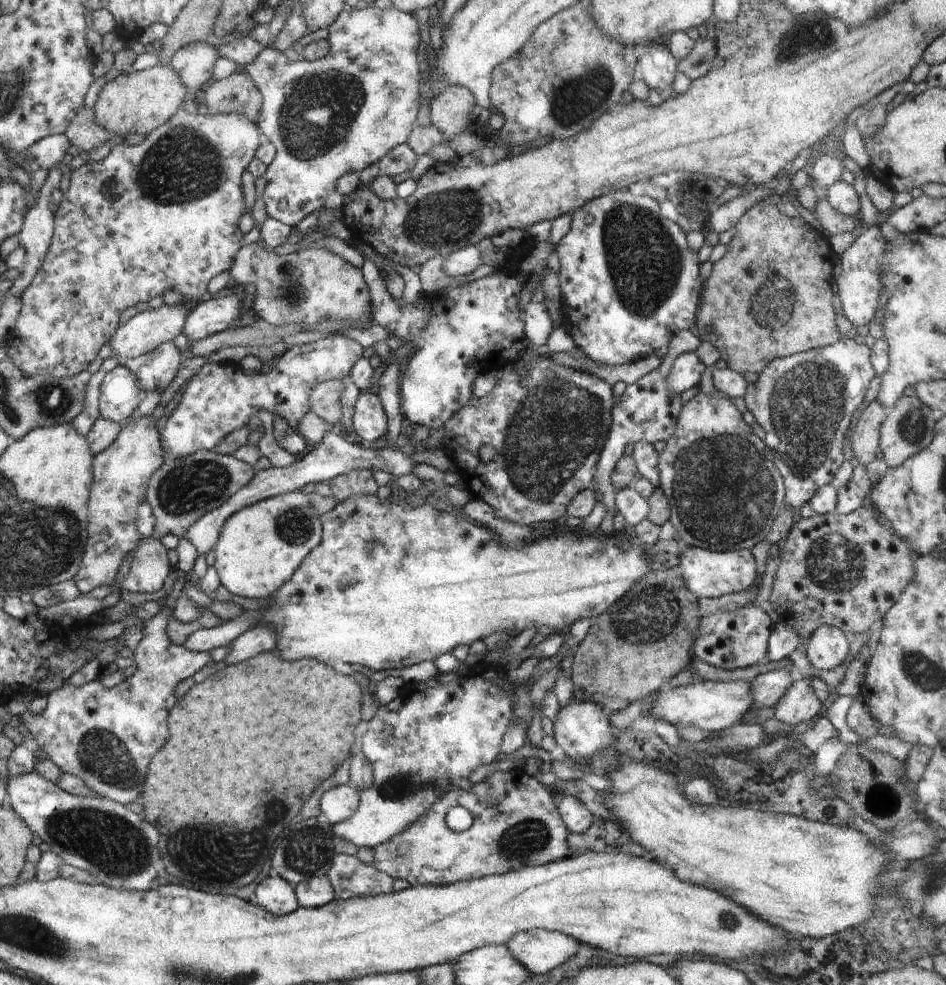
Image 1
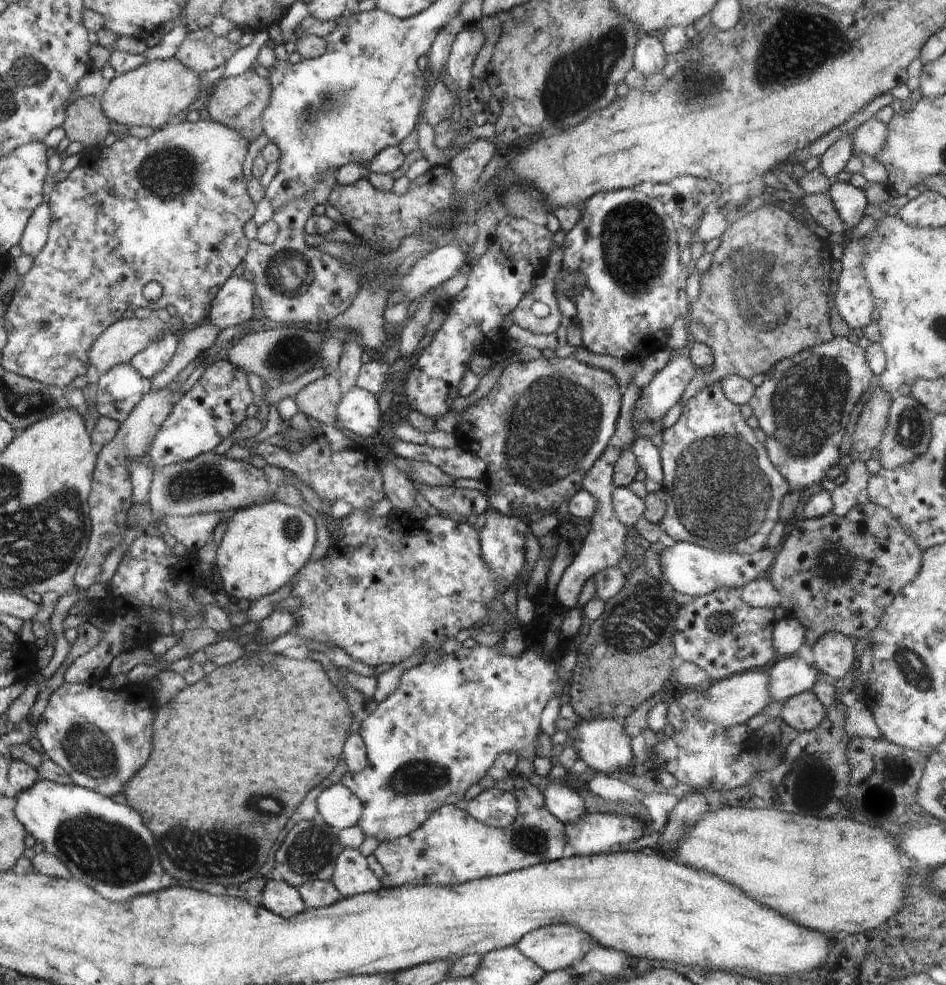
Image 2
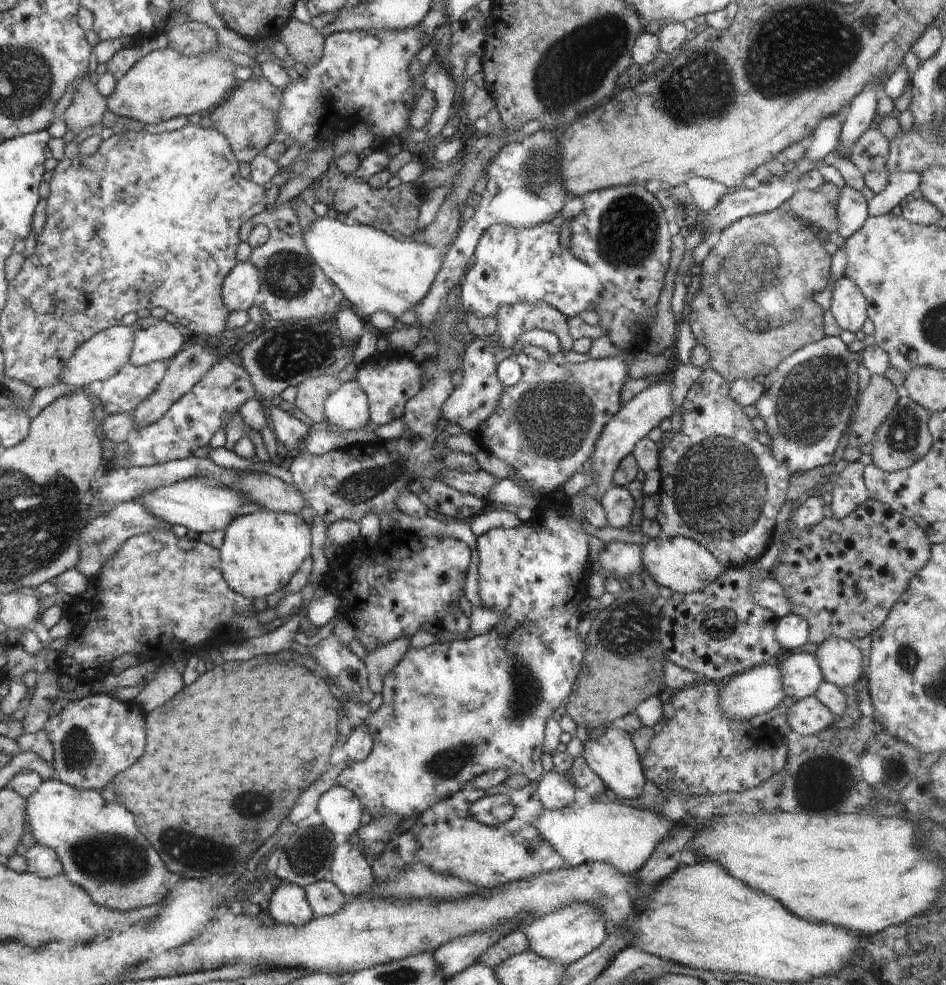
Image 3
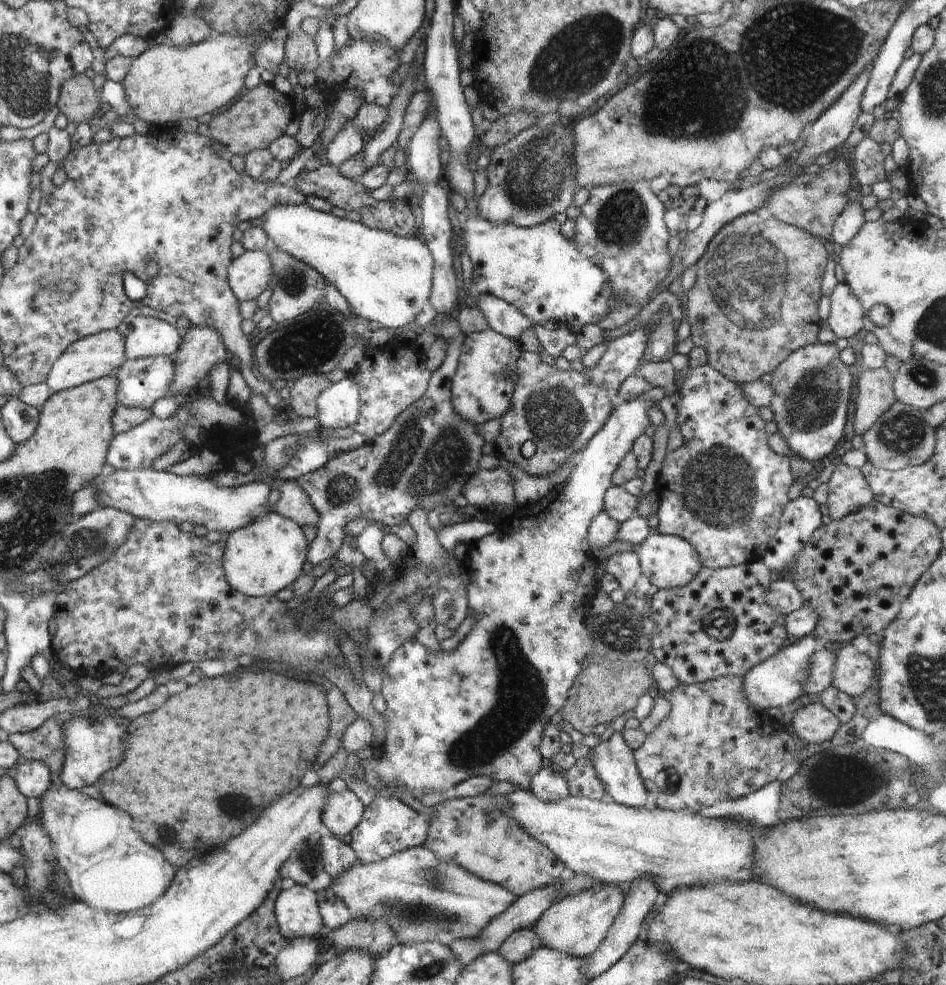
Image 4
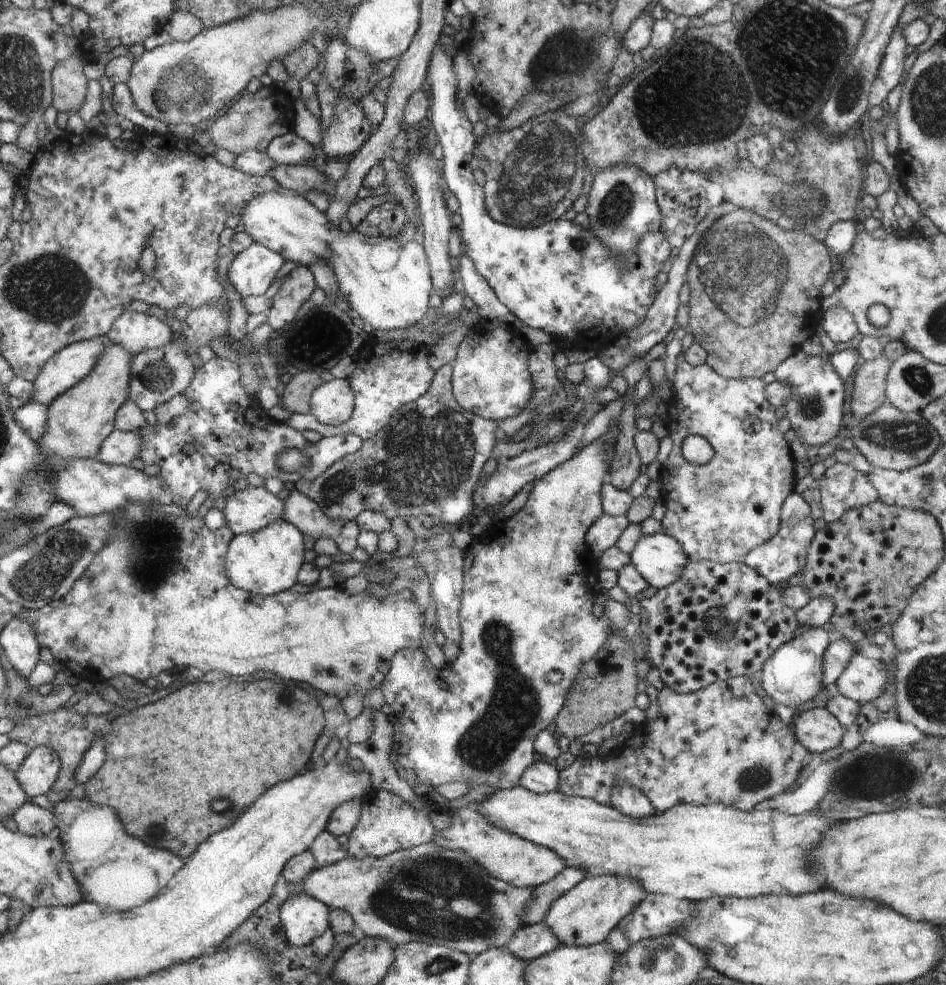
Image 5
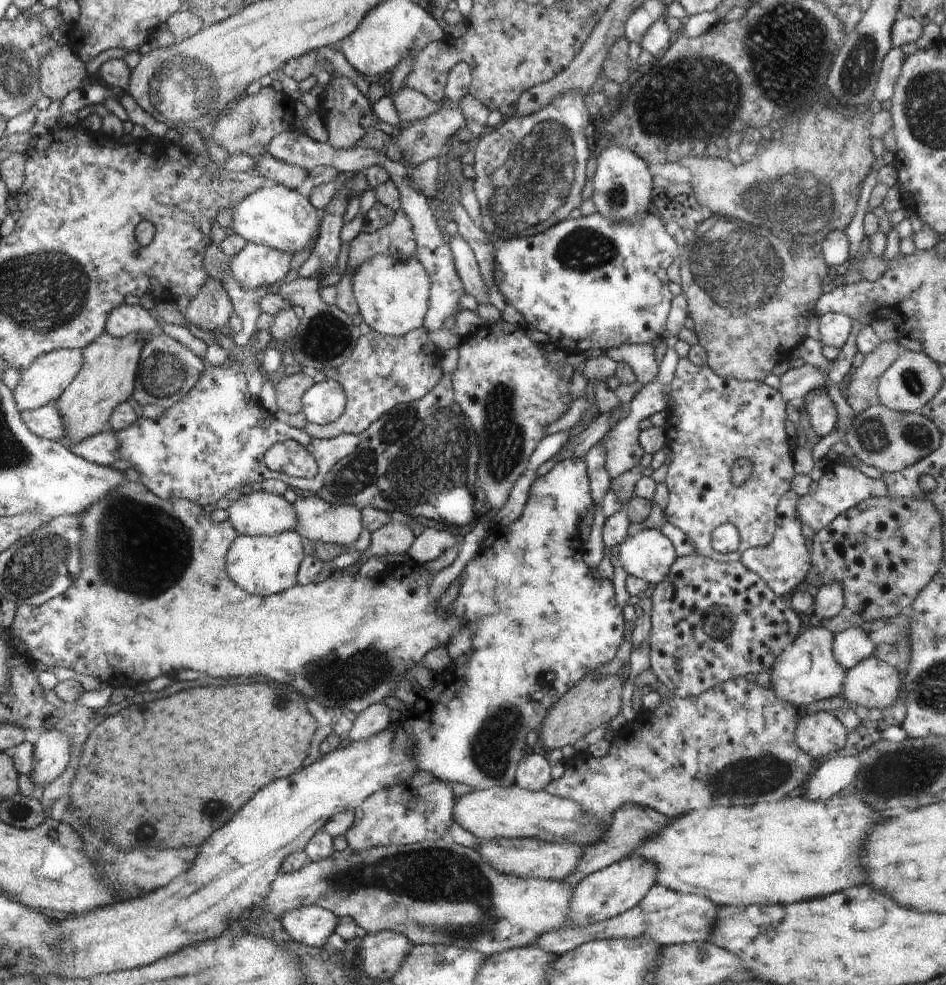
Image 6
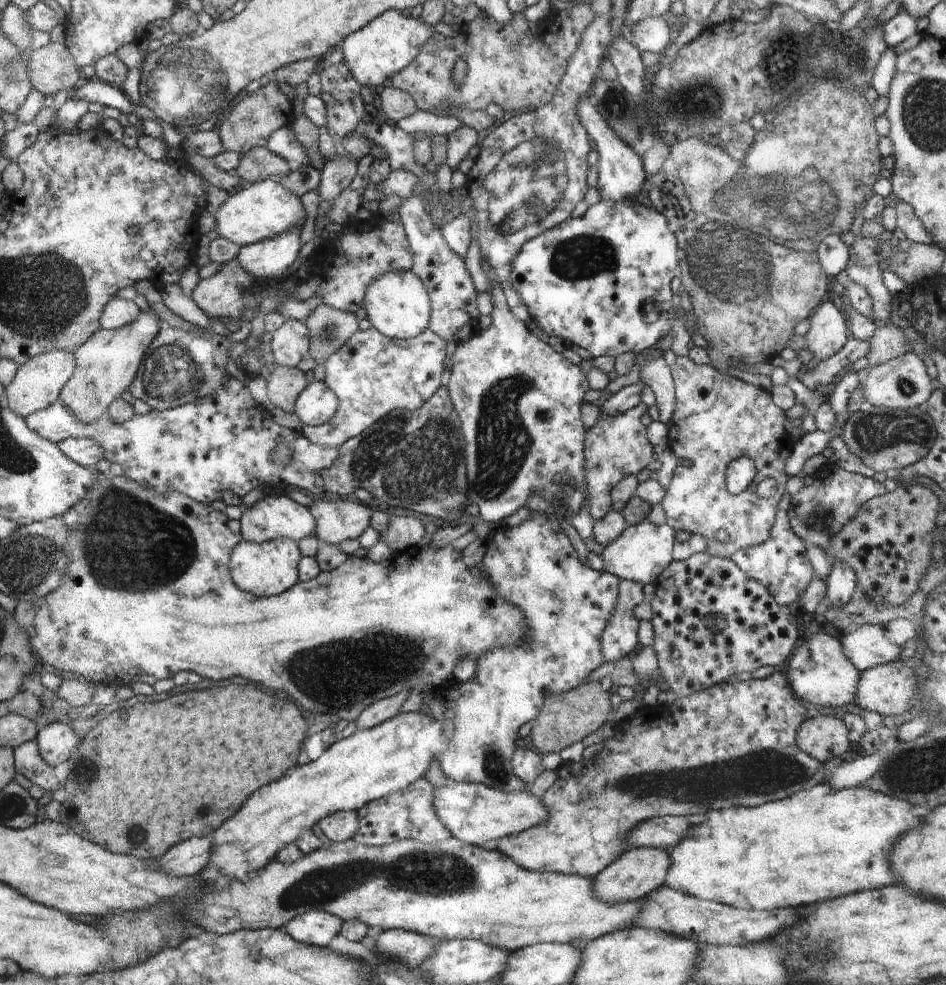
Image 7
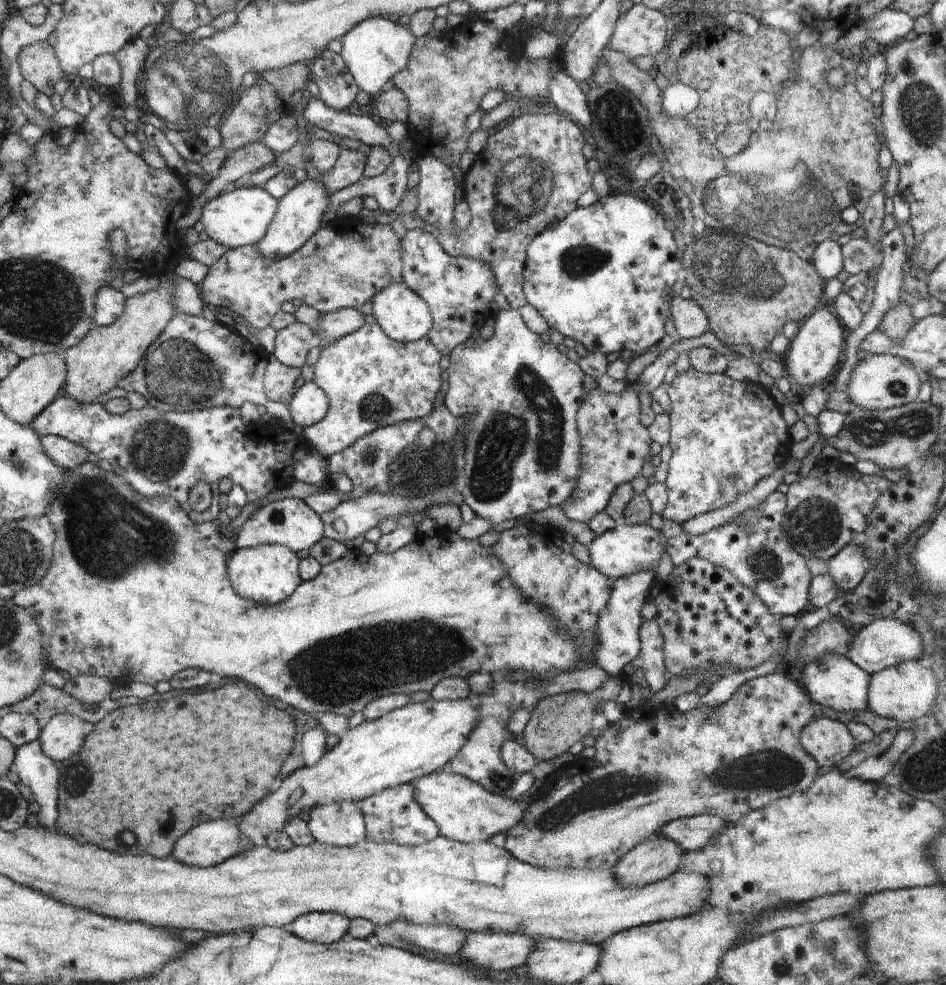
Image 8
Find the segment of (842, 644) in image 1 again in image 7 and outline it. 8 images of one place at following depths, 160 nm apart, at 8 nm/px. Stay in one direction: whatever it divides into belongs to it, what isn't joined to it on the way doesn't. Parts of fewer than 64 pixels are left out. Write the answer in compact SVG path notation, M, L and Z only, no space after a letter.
M900 658L896 661L889 662L888 664L881 664L874 668L861 672L860 680L856 687L856 694L853 702L866 708L866 710L873 710L878 712L884 718L885 716L894 716L895 714L902 714L907 710L910 710L912 700L916 696L916 688L918 688L918 676L914 674L914 670L920 670L919 668L912 669L907 662L902 661Z

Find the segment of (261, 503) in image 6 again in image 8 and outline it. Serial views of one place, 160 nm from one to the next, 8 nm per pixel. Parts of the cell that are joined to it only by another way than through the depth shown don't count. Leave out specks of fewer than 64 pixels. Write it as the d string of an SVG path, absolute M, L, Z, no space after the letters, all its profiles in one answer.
M286 497L273 502L265 502L237 530L235 534L236 548L251 549L262 544L281 544L293 549L294 552L314 546L324 537L325 523L321 516L314 512L302 499Z

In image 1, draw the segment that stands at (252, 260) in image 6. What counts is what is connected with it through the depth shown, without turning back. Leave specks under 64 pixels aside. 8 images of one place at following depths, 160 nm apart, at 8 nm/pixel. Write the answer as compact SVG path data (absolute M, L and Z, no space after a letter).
M242 294L210 298L202 304L192 306L189 309L183 334L195 342L228 330L230 322L236 320L238 316L238 308L240 308L238 296Z

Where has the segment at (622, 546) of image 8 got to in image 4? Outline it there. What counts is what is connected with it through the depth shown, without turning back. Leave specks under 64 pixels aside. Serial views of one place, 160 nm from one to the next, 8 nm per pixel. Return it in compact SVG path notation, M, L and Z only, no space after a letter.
M651 530L634 549L640 557L641 571L644 576L659 589L685 587L703 567L697 549L689 541L676 535L660 533L658 530Z

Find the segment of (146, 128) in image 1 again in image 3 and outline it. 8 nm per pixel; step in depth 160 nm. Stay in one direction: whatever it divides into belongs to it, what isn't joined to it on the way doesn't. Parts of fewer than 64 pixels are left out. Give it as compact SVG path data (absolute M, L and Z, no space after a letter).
M164 48L142 56L132 69L116 82L113 94L106 98L110 113L117 117L128 117L142 124L156 124L168 118L199 114L219 106L230 96L234 84L236 64L228 58L226 48L216 48L210 54L186 56L178 50Z

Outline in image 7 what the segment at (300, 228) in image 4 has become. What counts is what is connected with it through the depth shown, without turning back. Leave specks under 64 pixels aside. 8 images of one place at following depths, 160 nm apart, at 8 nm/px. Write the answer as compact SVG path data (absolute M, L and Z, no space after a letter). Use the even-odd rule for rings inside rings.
M266 179L245 184L238 193L229 196L215 214L215 229L220 237L227 238L241 247L274 239L278 235L303 227L306 211L300 197L288 191L282 184ZM392 271L378 277L368 286L363 306L372 327L391 339L411 339L420 335L429 326L429 291L421 278L412 271Z

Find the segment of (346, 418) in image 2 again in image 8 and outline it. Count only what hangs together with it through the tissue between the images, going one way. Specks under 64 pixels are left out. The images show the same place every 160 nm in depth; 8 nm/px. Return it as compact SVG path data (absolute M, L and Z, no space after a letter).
M309 381L301 388L297 388L288 408L296 424L309 427L320 423L328 414L329 397L321 386Z

